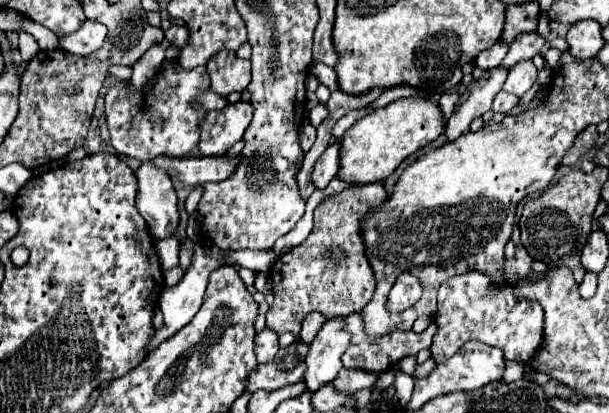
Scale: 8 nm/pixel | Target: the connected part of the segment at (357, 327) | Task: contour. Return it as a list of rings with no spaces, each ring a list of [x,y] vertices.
[[[353,313],[347,317],[347,325],[353,339],[351,339],[351,345],[349,349],[345,351],[345,355],[341,357],[343,359],[343,365],[345,367],[351,367],[351,369],[361,369],[361,371],[369,371],[369,373],[383,373],[387,369],[391,369],[399,359],[407,357],[407,355],[417,355],[421,349],[425,347],[431,347],[431,341],[433,341],[433,335],[437,332],[437,325],[433,323],[433,328],[427,328],[424,332],[419,333],[389,333],[381,339],[371,339],[365,335],[363,331],[363,319],[359,313]]]

